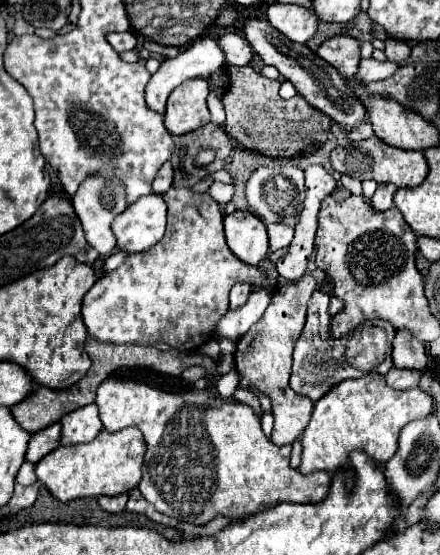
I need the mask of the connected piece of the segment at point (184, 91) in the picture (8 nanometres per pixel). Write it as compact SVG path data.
M207 79L183 81L167 101L165 127L171 135L185 135L209 123Z

